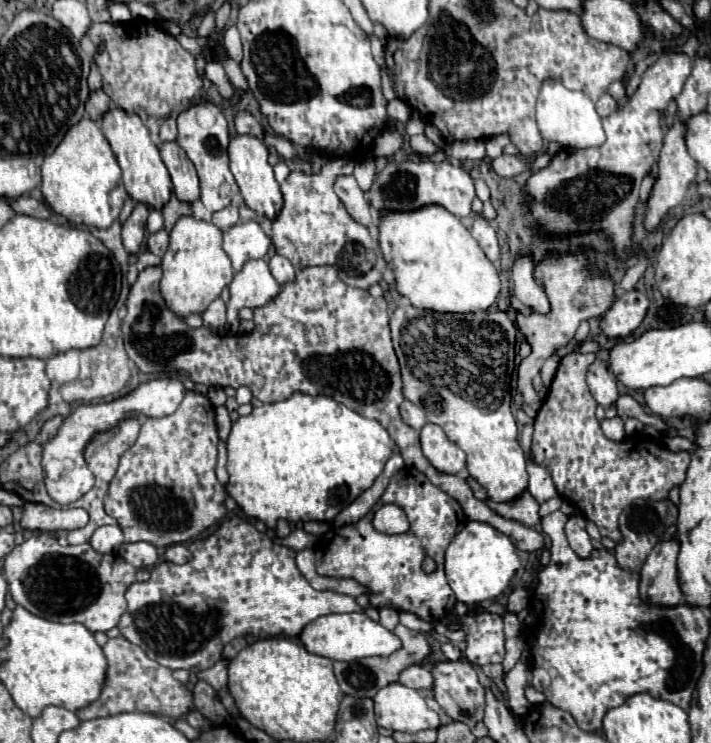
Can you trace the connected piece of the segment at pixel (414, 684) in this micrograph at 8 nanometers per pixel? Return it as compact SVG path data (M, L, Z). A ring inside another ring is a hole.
M412 664L400 672L398 682L408 688L414 688L414 690L422 690L422 688L428 690L428 688L432 688L432 674L426 664L420 664L420 666Z

